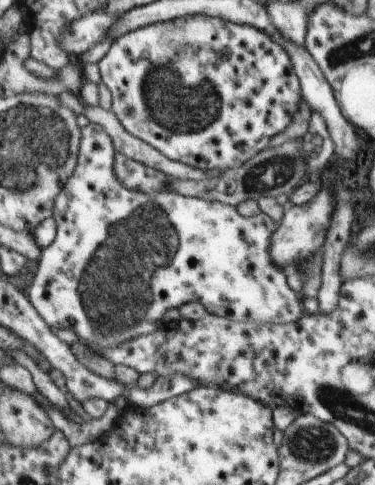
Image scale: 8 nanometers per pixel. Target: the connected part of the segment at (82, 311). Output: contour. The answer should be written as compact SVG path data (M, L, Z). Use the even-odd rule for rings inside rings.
M88 123L81 130L81 148L77 154L78 170L73 170L66 179L62 189L62 194L58 193L58 202L53 202L53 213L56 230L52 242L41 249L40 256L36 261L36 273L28 288L28 300L33 304L34 310L42 317L42 320L52 329L70 329L77 336L78 340L90 347L95 347L100 351L120 346L126 341L137 336L147 335L158 330L159 320L166 310L180 308L189 302L199 302L210 315L228 318L237 323L274 323L279 325L290 324L298 320L302 314L300 302L294 296L295 292L284 282L284 272L282 267L274 264L274 260L269 254L270 237L277 229L277 224L266 214L259 212L251 217L241 217L237 210L230 205L222 204L218 201L203 201L196 197L182 197L174 191L164 191L147 195L140 191L133 191L124 186L116 177L113 170L114 156L116 150L112 146L112 139L108 132L98 123Z

